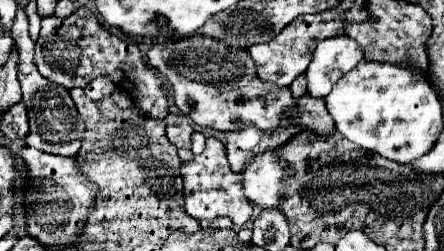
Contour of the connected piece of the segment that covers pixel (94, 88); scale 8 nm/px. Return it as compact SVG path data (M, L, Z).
M101 76L101 78L95 78L93 82L89 82L89 86L85 88L85 94L87 94L91 100L99 100L99 98L103 98L103 96L109 96L113 90L115 90L115 86L109 82L109 78Z

